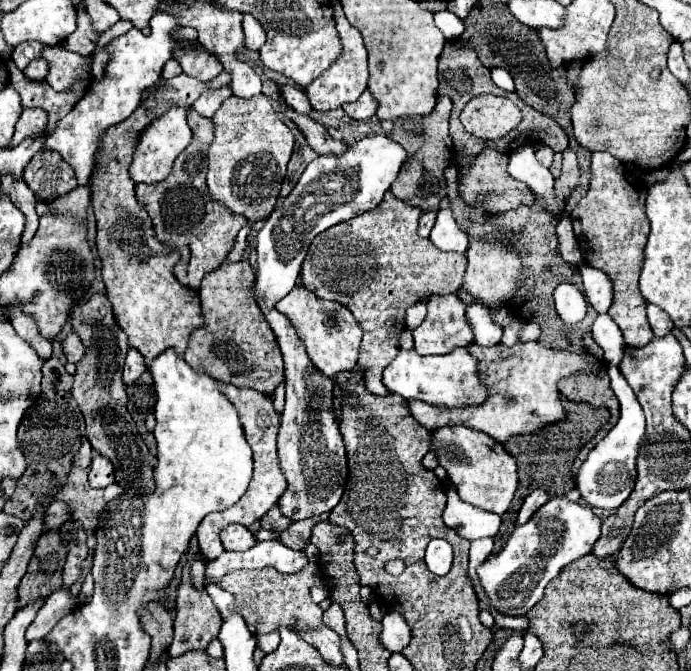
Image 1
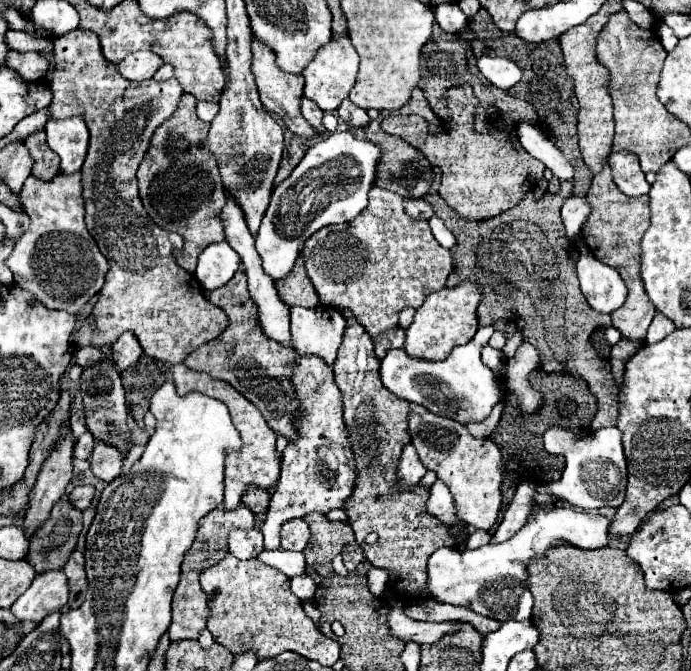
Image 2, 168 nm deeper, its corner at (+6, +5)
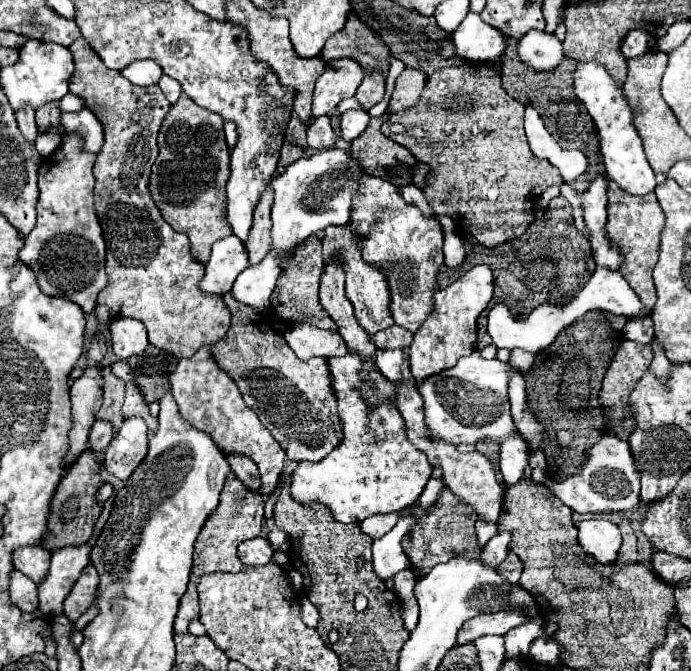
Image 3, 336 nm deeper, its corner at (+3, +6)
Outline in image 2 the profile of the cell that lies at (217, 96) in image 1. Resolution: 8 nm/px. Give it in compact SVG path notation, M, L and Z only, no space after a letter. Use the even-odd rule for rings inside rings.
M198 101L196 109L198 109L198 117L202 121L212 121L218 115L218 105L212 101Z

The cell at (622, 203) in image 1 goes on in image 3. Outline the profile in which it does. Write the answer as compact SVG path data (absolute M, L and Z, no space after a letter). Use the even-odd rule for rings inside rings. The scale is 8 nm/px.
M609 180L607 184L607 238L611 244L615 244L621 254L623 254L623 262L621 262L621 274L627 278L629 286L637 292L645 312L641 312L639 316L633 316L633 320L637 318L647 318L653 310L653 304L657 300L655 296L655 286L653 286L653 278L651 278L651 270L657 264L659 258L659 234L661 228L665 224L665 214L655 198L655 194L647 194L647 196L633 196L627 194L625 190L621 190L613 180Z

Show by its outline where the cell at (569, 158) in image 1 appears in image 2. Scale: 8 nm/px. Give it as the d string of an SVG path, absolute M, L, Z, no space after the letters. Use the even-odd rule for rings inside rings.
M434 167L432 171L436 177L424 199L434 207L434 213L456 237L456 245L450 249L454 267L448 275L448 285L452 287L462 281L478 281L484 291L484 301L478 307L478 323L486 327L498 319L510 317L510 321L522 329L524 341L532 343L542 355L542 369L546 373L562 371L588 381L590 391L600 403L600 413L596 413L592 431L614 427L618 417L618 387L608 361L598 357L590 341L594 329L612 326L610 315L590 309L590 305L580 299L580 285L576 277L576 259L580 253L566 237L560 217L560 207L572 193L572 181L560 183L553 177L547 189L551 193L544 193L538 201L532 199L534 195L528 195L506 213L490 221L474 223L462 221L462 217L458 217L458 213L442 201L436 189L440 187L440 169ZM502 261L506 261L506 265L502 265ZM510 261L514 261L514 269L510 269Z

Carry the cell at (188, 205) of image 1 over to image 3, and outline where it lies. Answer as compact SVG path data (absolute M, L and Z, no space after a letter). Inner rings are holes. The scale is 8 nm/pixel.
M181 94L177 104L171 106L169 114L163 120L163 126L159 130L159 156L153 164L151 170L151 180L149 180L149 192L157 208L161 210L161 216L171 224L173 230L183 232L191 240L191 254L195 260L201 264L207 264L211 246L213 242L231 236L231 228L225 222L225 184L229 180L229 156L231 150L225 142L223 134L223 118L215 112L209 112L201 106L197 106L189 96Z

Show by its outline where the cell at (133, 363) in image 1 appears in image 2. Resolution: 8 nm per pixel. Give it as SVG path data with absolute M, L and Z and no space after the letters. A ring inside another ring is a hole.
M122 333L112 345L110 345L110 351L112 351L112 361L118 365L120 371L128 369L132 363L138 361L138 357L142 355L142 347L136 339L134 333Z

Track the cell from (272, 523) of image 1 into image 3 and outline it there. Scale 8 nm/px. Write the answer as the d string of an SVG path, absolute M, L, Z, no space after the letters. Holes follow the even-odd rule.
M229 456L227 458L231 464L231 470L235 472L235 476L251 490L251 492L261 492L261 478L259 478L259 470L257 466L243 456Z

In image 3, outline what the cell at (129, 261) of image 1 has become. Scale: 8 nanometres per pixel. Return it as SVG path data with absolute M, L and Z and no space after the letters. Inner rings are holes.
M77 38L69 46L75 62L75 72L69 78L69 92L79 96L85 106L97 116L103 126L103 148L97 154L93 174L95 174L95 212L103 228L103 238L107 244L107 276L109 284L99 292L97 304L111 310L111 320L115 318L135 318L141 320L149 332L149 342L159 350L165 350L177 358L191 358L201 346L215 344L221 340L231 322L231 312L223 298L205 294L199 288L203 276L203 264L199 264L189 252L189 238L175 232L159 214L155 202L149 196L149 174L157 158L157 132L171 104L163 96L161 88L155 86L135 86L121 76L119 70L111 70L103 60L89 48L89 42Z

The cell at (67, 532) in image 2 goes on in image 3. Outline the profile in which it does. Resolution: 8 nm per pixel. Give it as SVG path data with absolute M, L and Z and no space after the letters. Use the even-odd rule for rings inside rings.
M85 450L77 462L69 468L69 472L61 478L57 492L51 500L51 512L47 520L47 534L41 542L41 546L49 552L61 550L65 546L81 546L91 538L95 520L101 512L101 504L95 500L95 492L101 486L99 478L99 462L95 460L95 454L91 450Z

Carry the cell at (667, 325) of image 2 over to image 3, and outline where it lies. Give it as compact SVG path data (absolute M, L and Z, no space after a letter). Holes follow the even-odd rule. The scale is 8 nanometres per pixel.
M653 338L653 340L651 340L651 348L653 348L653 362L651 362L653 372L655 372L657 376L661 376L661 378L669 376L671 364L669 364L669 360L667 360L667 356L665 356L665 350L661 348L661 342Z

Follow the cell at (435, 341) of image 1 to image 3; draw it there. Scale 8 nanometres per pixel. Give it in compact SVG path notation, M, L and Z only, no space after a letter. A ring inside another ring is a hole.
M485 264L473 266L451 286L435 290L431 316L427 316L421 328L413 334L413 342L409 348L409 364L415 380L425 380L425 376L433 376L441 370L453 368L459 358L473 352L477 340L477 318L487 308L491 296L493 274L491 268Z

